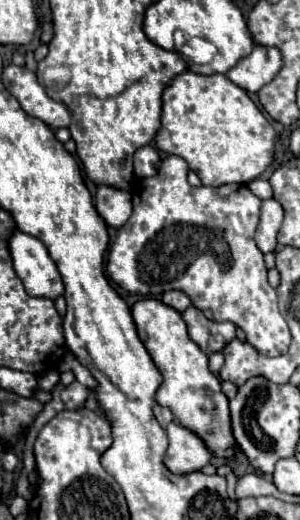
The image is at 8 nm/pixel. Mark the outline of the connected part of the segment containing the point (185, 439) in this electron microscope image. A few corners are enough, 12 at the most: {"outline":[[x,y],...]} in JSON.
{"outline":[[172,421],[164,465],[178,475],[212,459],[204,441]]}

